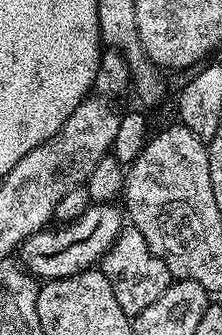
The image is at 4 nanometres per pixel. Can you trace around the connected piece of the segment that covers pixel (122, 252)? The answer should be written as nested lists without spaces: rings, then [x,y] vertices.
[[[134,225],[122,227],[117,239],[99,261],[98,270],[106,277],[106,281],[110,281],[114,298],[118,305],[122,305],[122,313],[129,317],[135,317],[142,313],[142,309],[154,305],[154,301],[158,301],[158,297],[162,297],[162,293],[166,293],[166,289],[174,282],[170,269],[166,269],[166,261],[154,254],[150,245],[146,245],[146,237],[142,237]]]

